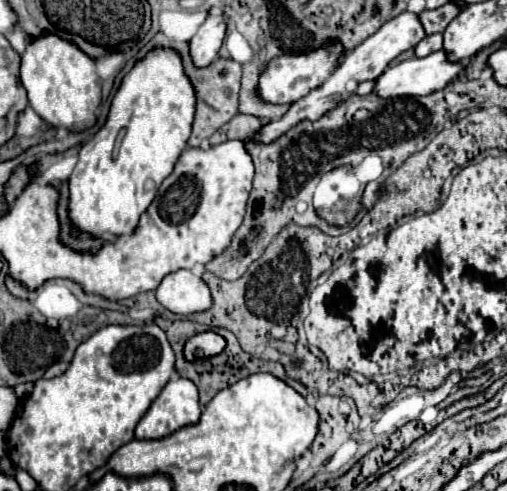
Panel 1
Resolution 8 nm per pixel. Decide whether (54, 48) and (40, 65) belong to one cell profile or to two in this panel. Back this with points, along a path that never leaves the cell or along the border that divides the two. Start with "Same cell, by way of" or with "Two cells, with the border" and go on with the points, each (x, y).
Same cell, by way of (51, 61)

